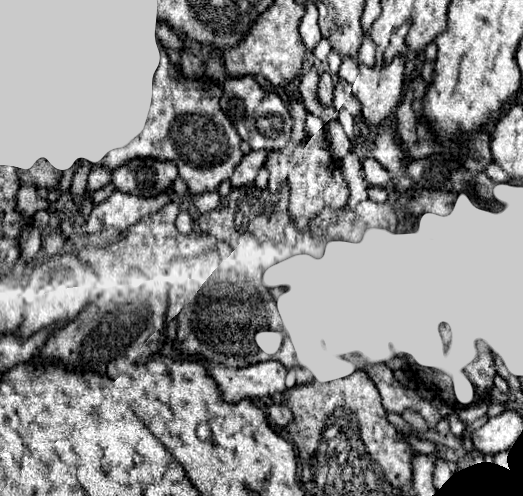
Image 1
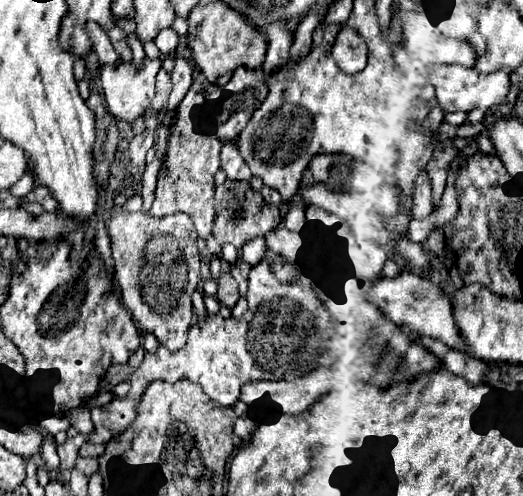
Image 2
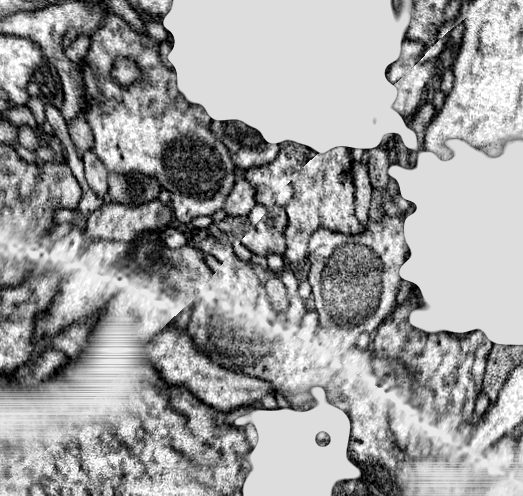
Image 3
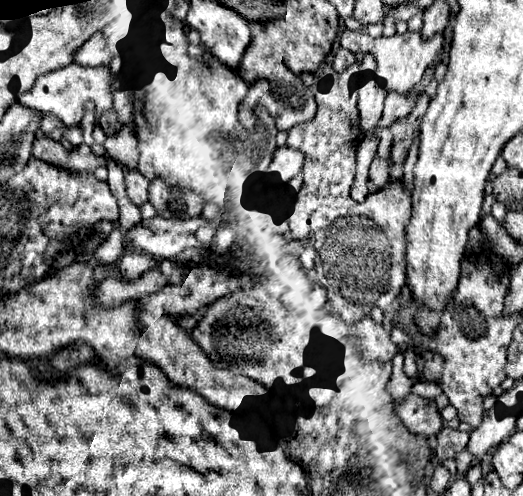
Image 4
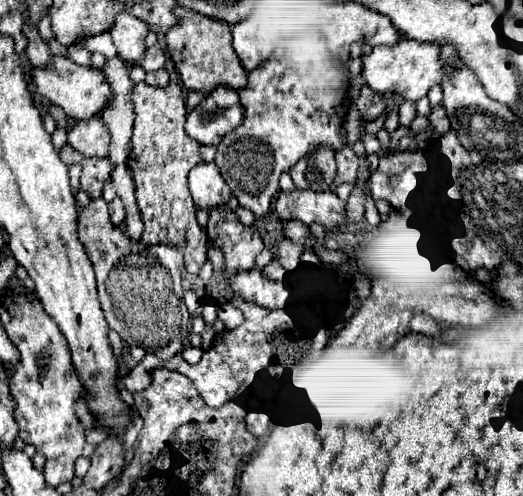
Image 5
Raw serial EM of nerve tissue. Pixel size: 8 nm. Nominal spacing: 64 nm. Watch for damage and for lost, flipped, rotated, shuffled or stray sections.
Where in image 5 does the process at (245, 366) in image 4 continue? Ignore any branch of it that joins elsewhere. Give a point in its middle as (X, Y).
(272, 347)

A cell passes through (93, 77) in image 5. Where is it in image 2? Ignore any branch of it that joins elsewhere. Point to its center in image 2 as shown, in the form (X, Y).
(127, 93)

